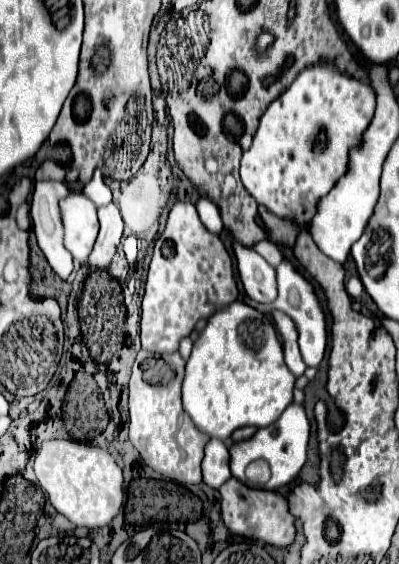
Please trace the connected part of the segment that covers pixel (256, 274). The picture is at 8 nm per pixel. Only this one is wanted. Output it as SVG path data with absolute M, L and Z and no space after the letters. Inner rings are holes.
M237 242L233 244L233 248L235 248L237 270L239 270L245 294L259 304L271 304L277 298L275 268L253 248L241 246Z

